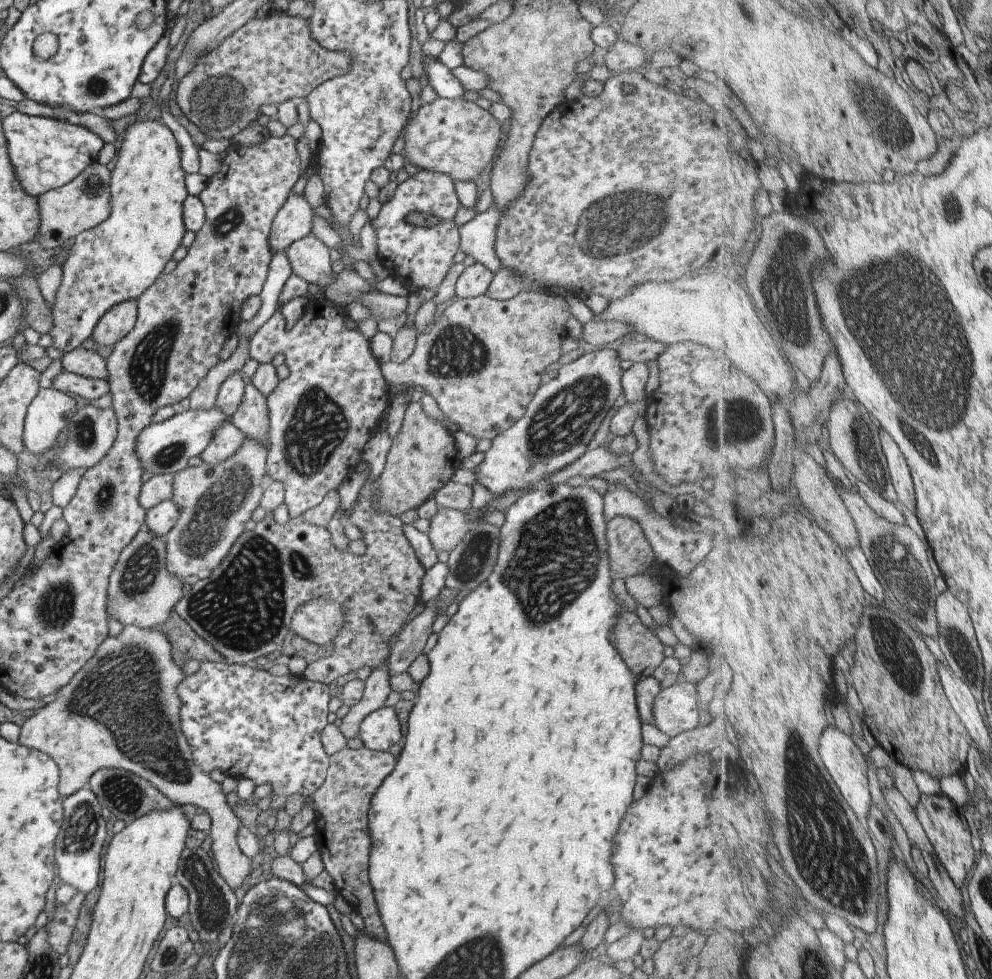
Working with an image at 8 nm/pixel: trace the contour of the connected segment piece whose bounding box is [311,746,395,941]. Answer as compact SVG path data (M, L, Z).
M343 747L339 752L328 755L329 764L323 780L323 784L311 794L313 806L315 806L314 827L317 850L319 851L325 872L329 874L334 886L334 891L338 893L363 920L363 929L371 938L385 941L385 930L377 914L377 906L373 898L373 890L369 886L369 872L366 871L367 852L369 852L369 834L367 834L367 810L369 802L376 788L383 782L385 776L393 770L395 757L388 751L373 751L367 747L359 749L349 749Z

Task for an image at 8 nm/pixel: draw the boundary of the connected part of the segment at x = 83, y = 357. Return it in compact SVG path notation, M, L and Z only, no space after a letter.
M81 345L64 353L60 363L63 371L85 376L85 378L101 378L107 381L106 360L103 360L97 352L87 350Z

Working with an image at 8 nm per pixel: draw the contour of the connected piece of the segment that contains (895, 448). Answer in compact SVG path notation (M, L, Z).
M880 428L882 452L888 463L890 478L898 496L899 505L905 506L913 513L917 510L917 494L911 468L901 447L887 430Z

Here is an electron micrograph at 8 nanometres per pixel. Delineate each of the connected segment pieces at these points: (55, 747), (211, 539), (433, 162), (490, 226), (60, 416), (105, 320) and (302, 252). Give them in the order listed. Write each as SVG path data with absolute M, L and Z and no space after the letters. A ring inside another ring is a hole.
M124 626L118 636L105 637L99 648L93 652L93 656L81 666L81 670L75 672L73 678L57 690L55 700L45 703L43 708L36 710L33 716L23 722L16 743L47 754L55 762L59 770L57 792L62 799L86 787L89 777L96 770L117 768L145 779L171 803L193 804L203 808L211 818L208 836L211 838L214 866L225 884L232 891L240 893L248 884L247 876L256 862L239 851L235 834L241 828L241 822L227 806L226 794L223 794L219 782L213 782L209 774L205 774L199 766L193 764L190 746L179 730L181 702L177 698L175 688L185 676L178 664L173 662L171 644L167 642L163 632Z
M243 436L241 446L219 464L185 466L172 476L171 500L177 504L179 516L163 538L163 562L165 570L175 576L181 586L193 586L207 578L207 574L211 574L227 556L235 540L245 532L245 523L263 494L267 447Z
M435 98L428 104L419 105L417 112L409 116L405 132L403 132L403 157L420 170L435 170L447 174L452 182L455 180L475 180L483 168L493 161L497 154L497 146L501 140L501 124L486 109L477 107L471 101L462 99L449 100Z
M494 202L480 213L473 215L463 226L458 227L458 250L484 264L493 274L501 264L493 252L493 236L497 228L498 212Z
M53 387L40 388L26 408L23 420L22 445L33 456L57 448L57 438L75 414L75 400Z
M135 300L117 303L103 313L89 338L97 346L112 347L115 342L125 338L125 335L133 328L135 318Z
M312 233L295 240L285 250L291 274L321 289L332 284L337 274L331 270L327 246Z

